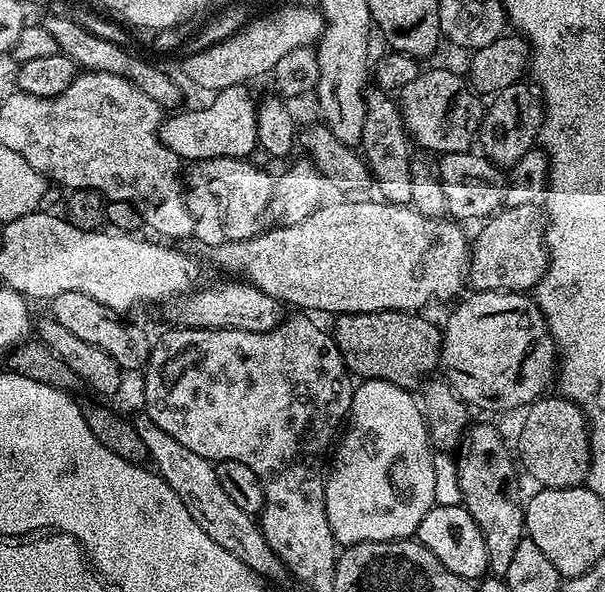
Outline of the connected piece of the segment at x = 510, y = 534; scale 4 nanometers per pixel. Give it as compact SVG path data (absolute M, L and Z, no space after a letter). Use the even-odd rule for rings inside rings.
M476 423L462 437L457 459L463 504L479 524L483 540L487 540L490 571L494 575L504 576L511 565L511 556L515 556L515 548L519 548L525 534L522 503L517 503L509 491L509 485L513 482L513 466L515 470L514 451L510 443L508 446L501 439L501 434L495 427Z

